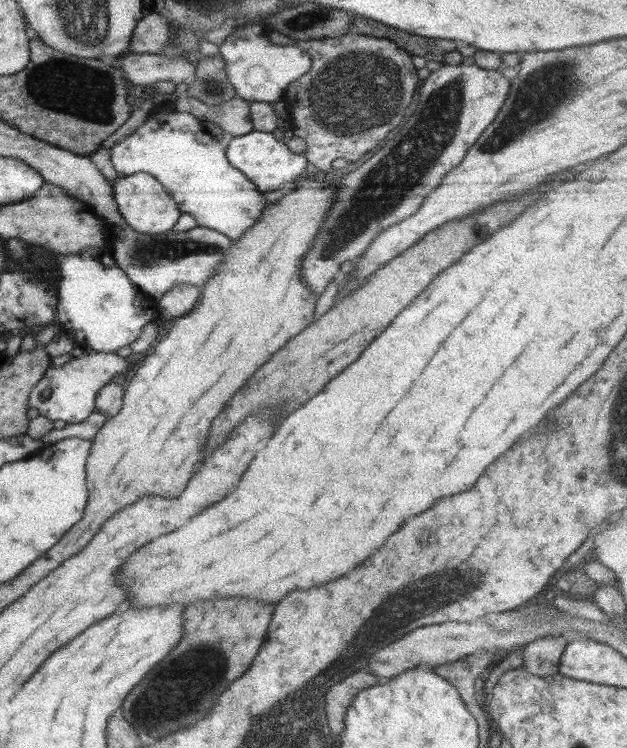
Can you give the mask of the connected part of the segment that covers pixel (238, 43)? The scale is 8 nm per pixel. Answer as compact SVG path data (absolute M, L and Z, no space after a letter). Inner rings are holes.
M249 23L238 26L219 45L220 55L225 60L228 82L234 86L238 97L246 101L275 103L283 99L288 85L311 67L312 59L296 45L278 45L268 40L265 24Z

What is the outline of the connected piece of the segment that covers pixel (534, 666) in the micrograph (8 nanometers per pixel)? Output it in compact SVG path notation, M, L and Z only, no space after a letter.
M544 635L524 646L522 666L538 677L559 673L560 658L569 636Z

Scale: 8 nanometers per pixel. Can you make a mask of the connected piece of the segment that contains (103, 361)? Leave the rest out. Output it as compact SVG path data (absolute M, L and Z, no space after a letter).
M96 352L74 357L63 366L48 365L44 377L34 385L28 397L29 407L36 408L38 414L50 420L64 420L67 423L84 421L95 411L95 400L98 391L108 383L122 380L131 364L126 364L120 355Z

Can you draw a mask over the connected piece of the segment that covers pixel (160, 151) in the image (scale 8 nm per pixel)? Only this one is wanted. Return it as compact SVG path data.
M172 102L160 103L152 108L150 114L141 126L134 132L114 144L110 150L110 162L114 170L120 174L130 175L138 173L151 174L162 183L165 190L176 200L180 213L190 214L198 226L218 230L231 241L238 241L246 229L252 227L262 215L269 202L266 201L257 187L242 171L234 168L225 153L225 143L219 141L206 129L202 118L198 118L186 111L178 112L172 107Z

